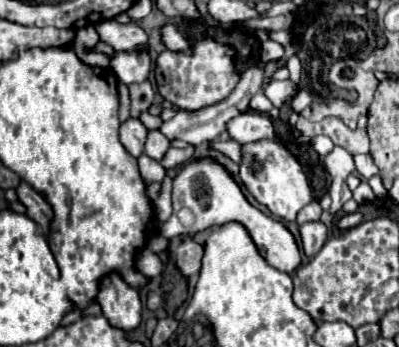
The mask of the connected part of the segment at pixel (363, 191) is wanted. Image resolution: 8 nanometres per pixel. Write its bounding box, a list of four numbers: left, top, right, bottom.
[353,179,375,205]

